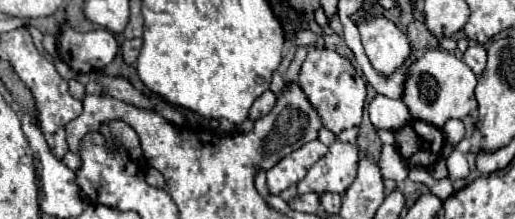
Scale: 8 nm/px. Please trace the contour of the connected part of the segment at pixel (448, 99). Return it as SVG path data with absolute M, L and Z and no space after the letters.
M427 51L421 59L413 61L407 69L407 79L403 83L401 101L407 105L413 119L421 119L435 127L443 127L447 119L463 119L477 109L475 101L475 73L449 51Z

